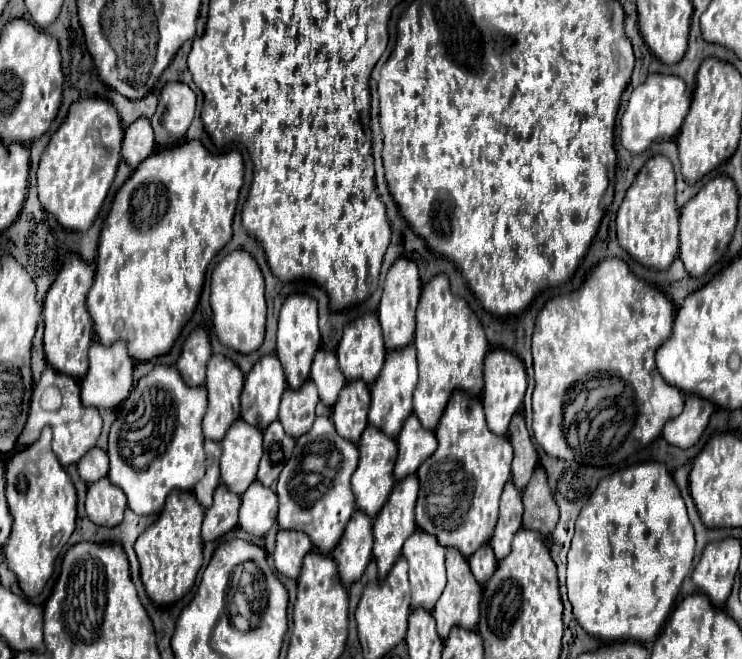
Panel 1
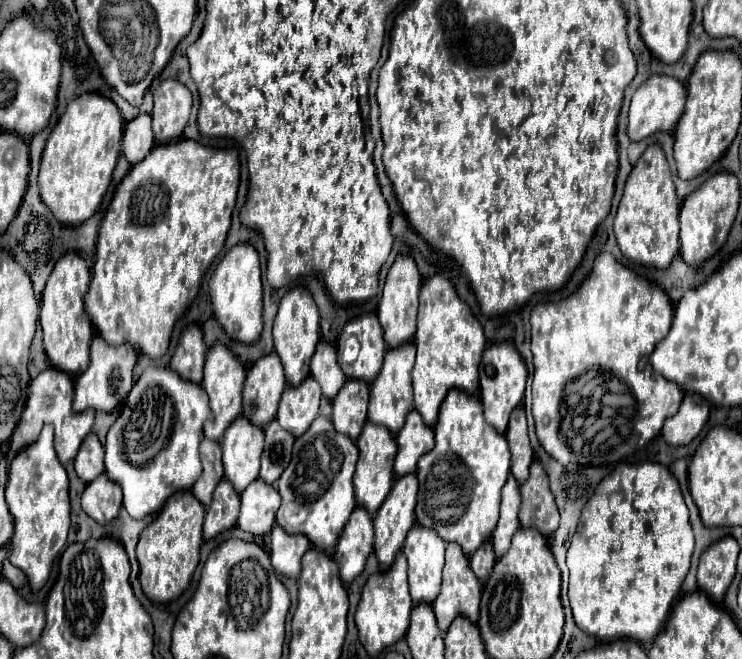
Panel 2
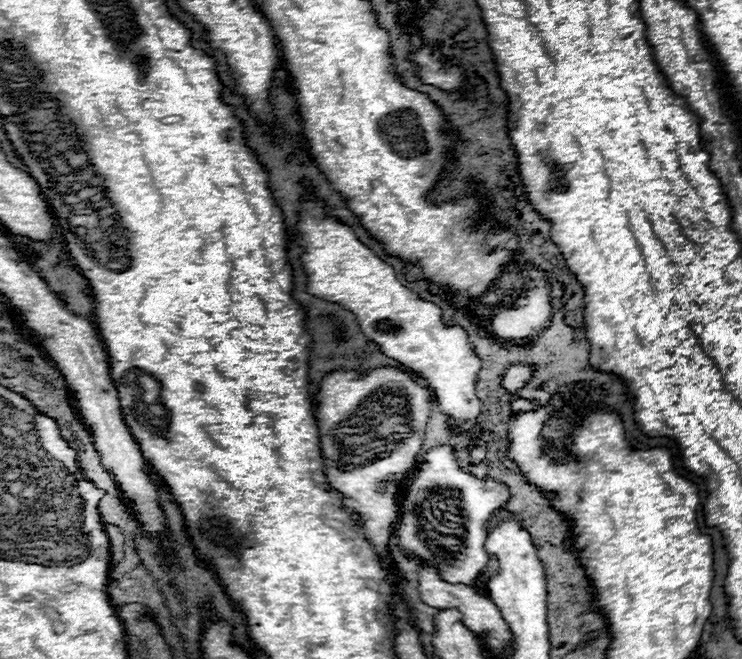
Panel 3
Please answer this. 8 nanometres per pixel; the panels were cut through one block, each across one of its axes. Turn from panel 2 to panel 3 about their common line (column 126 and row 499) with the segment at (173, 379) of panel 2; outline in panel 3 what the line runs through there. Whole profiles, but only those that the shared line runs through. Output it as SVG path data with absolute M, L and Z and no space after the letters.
M434 446L408 476L398 496L398 512L400 516L408 514L408 520L398 520L396 546L402 548L408 558L418 558L434 566L446 582L480 588L480 576L490 560L490 554L484 550L490 532L488 526L492 514L504 508L510 498L504 482L496 478L480 480L462 468L456 446Z

